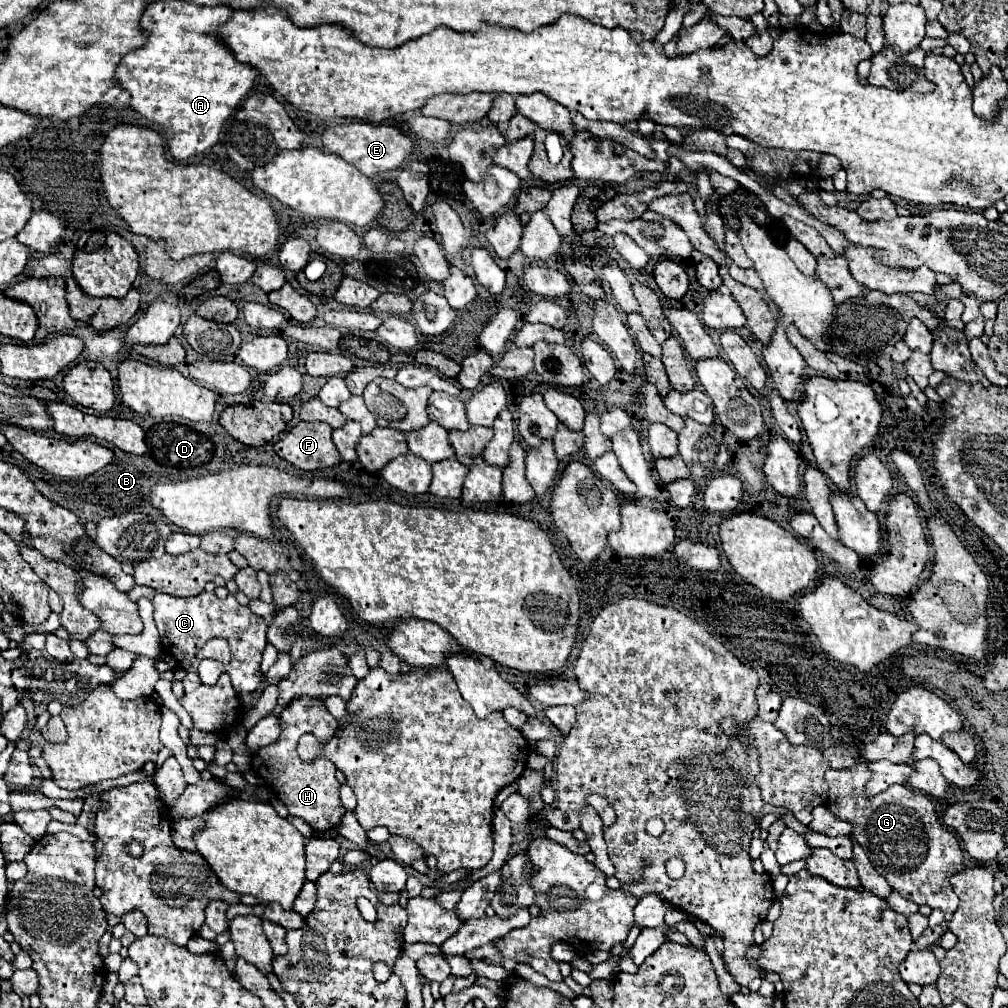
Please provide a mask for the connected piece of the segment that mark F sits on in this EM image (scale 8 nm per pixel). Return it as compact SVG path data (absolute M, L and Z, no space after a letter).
M300 421L274 445L274 451L304 471L326 469L342 461L332 443L332 427L320 421Z

